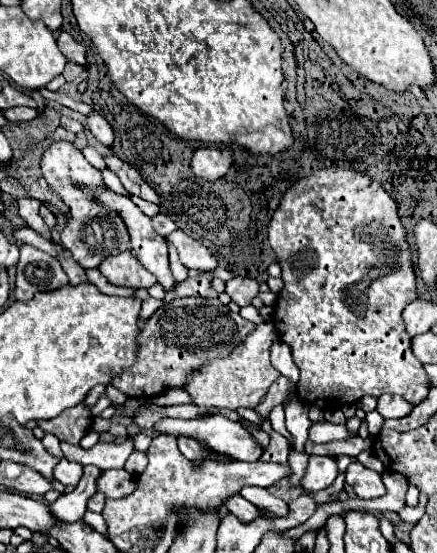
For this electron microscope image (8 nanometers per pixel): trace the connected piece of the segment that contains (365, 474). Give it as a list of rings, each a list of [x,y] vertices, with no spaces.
[[[359,462],[349,464],[347,468],[347,478],[345,478],[351,488],[355,490],[355,494],[363,500],[371,500],[371,498],[381,498],[385,496],[385,484],[381,480],[381,474],[377,474],[375,470],[365,468]]]

